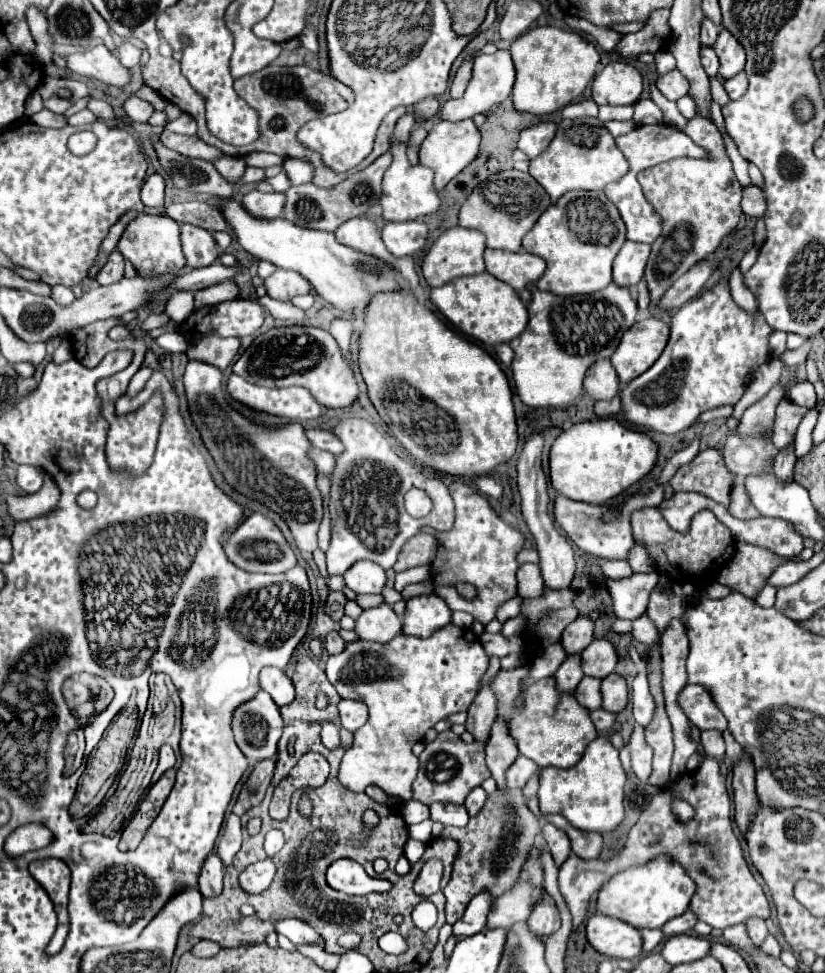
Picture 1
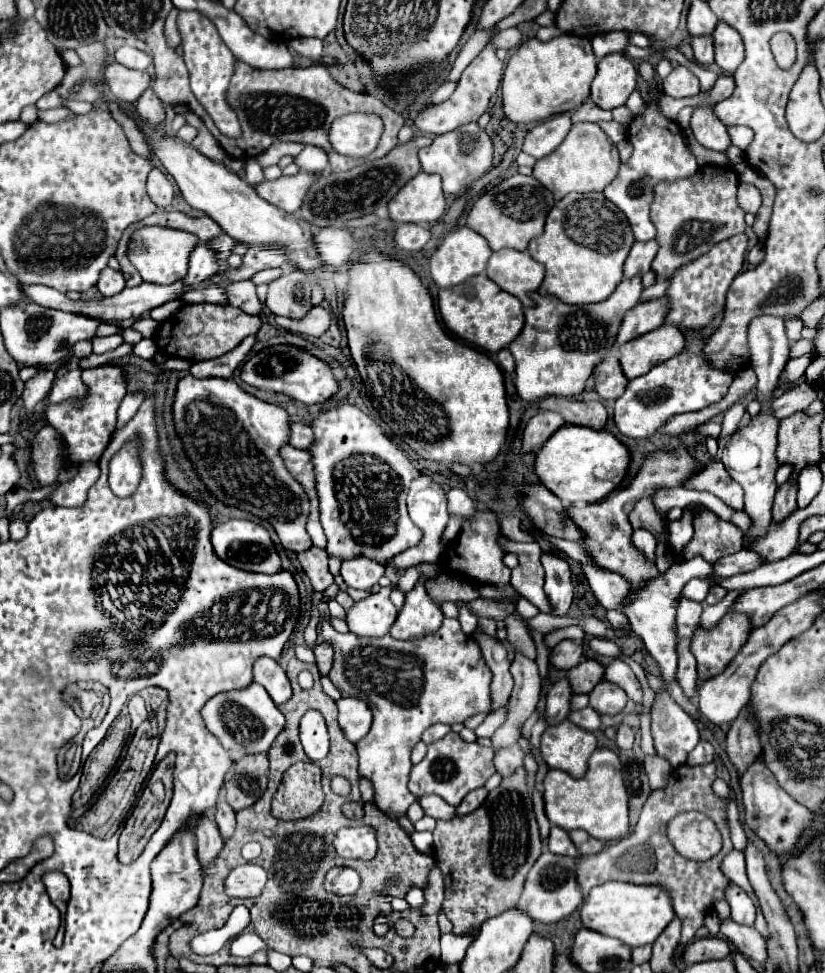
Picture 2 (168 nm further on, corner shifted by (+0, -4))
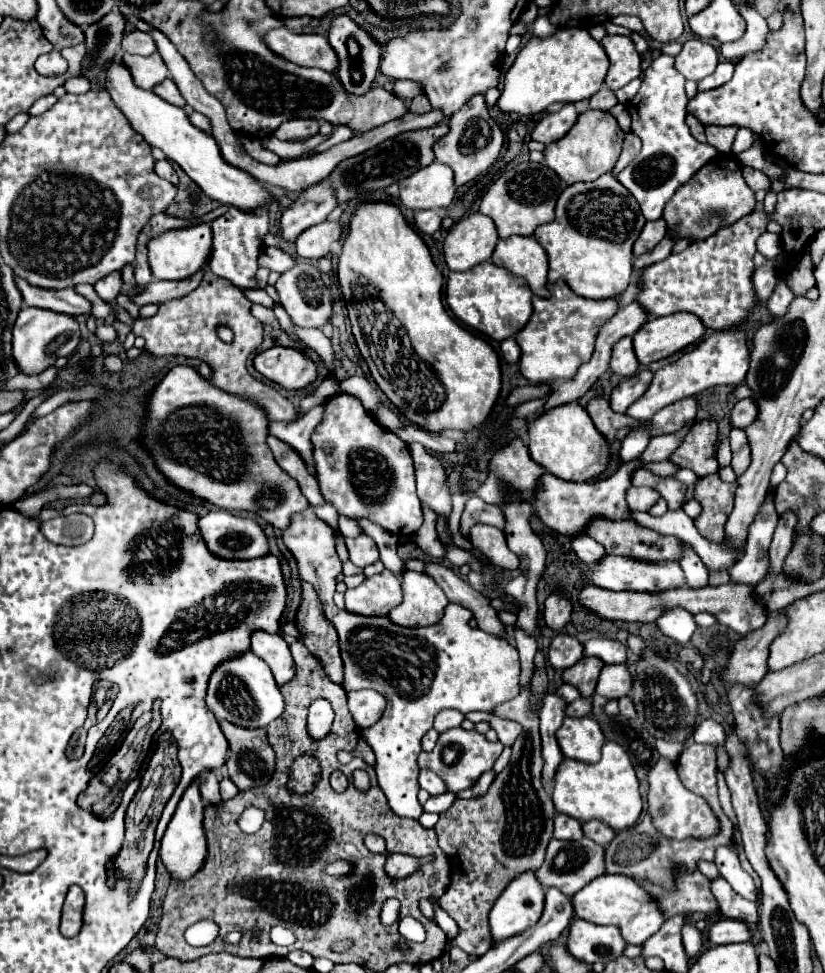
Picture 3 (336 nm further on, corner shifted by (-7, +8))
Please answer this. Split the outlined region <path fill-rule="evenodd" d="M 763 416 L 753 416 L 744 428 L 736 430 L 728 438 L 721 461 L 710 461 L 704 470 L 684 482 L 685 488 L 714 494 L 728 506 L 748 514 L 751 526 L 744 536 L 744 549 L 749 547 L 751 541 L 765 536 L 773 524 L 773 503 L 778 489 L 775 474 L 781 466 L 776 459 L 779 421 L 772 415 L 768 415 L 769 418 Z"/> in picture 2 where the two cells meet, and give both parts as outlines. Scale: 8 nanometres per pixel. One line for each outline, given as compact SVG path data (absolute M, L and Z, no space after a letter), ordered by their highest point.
M759 414L750 418L744 428L736 430L728 438L728 444L722 452L722 464L730 473L730 477L744 490L744 513L748 514L751 526L744 536L744 549L747 549L751 541L767 534L769 526L773 524L773 503L778 485L775 482L775 474L781 466L776 459L777 431L779 421L772 415L762 418Z
M710 461L704 470L685 480L684 486L714 494L735 510L744 510L744 490L730 477L722 461Z

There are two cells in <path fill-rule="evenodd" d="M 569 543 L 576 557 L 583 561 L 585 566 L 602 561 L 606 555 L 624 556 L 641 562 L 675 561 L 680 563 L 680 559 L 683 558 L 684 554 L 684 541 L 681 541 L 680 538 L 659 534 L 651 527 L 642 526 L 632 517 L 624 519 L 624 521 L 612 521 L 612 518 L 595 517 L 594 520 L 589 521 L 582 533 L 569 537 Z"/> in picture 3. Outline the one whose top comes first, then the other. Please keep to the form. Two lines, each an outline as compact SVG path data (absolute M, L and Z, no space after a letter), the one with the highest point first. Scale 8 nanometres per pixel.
M595 517L594 520L589 521L583 532L603 546L606 555L624 556L641 562L675 561L680 563L680 559L683 558L684 554L684 541L681 541L680 538L659 534L651 527L642 526L632 517L624 519L624 521L612 521L612 518Z
M582 532L569 537L569 543L576 557L583 561L585 566L594 565L606 557L603 546L594 538L589 537L587 533Z

